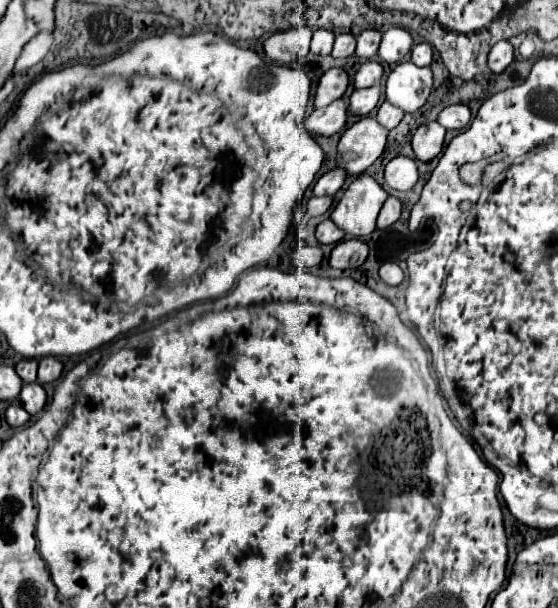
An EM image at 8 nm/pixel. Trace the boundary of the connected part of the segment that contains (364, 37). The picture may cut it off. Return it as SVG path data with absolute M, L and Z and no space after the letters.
M363 30L357 36L357 50L355 54L361 58L371 58L377 54L381 42L381 32L379 30Z

